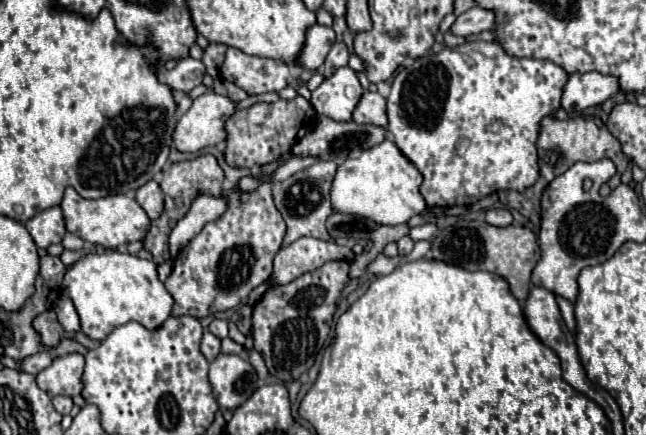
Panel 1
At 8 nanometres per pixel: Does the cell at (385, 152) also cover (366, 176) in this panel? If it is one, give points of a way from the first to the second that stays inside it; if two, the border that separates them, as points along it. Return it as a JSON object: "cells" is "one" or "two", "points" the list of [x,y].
{"cells":"one","points":[[373,160]]}

